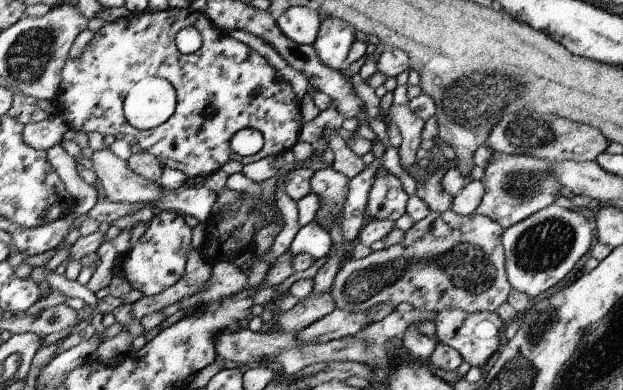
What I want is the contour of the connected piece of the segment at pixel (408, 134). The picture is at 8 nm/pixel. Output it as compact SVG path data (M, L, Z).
M392 105L387 113L390 119L400 129L402 145L400 145L399 155L402 167L412 165L417 161L417 152L422 141L422 131L426 121L414 115L414 111L408 105Z

